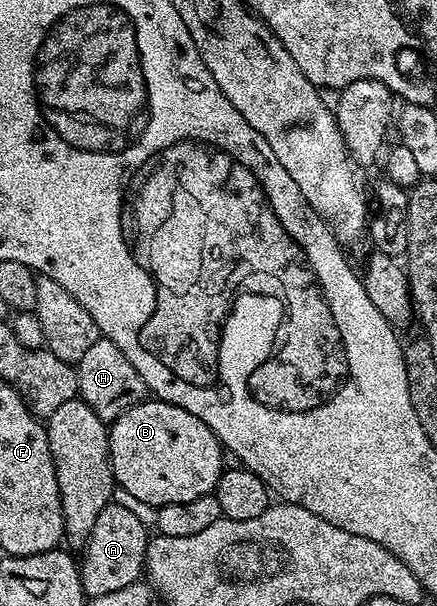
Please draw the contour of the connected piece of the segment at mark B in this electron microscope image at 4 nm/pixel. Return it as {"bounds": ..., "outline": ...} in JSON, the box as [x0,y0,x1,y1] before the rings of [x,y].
{"bounds":[109,400,223,507],"outline":[[[147,400],[128,408],[124,416],[109,423],[110,467],[114,473],[116,486],[124,489],[136,499],[155,507],[168,504],[184,504],[184,500],[196,500],[196,496],[211,493],[218,477],[222,475],[223,445],[218,437],[192,412],[173,406],[167,402]]]}

